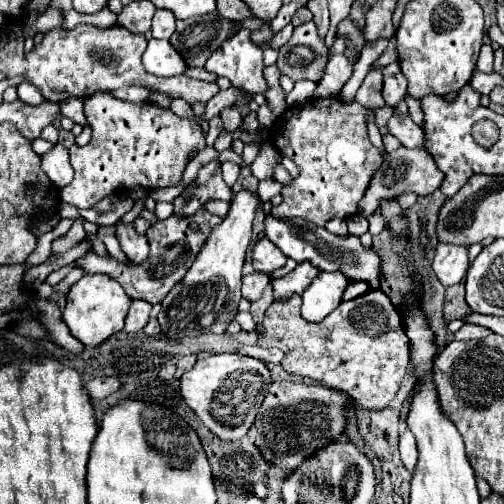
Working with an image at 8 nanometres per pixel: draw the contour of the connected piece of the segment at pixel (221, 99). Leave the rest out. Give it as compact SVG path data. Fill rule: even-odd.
M230 86L228 90L218 92L218 94L206 104L206 118L210 120L210 118L220 116L220 112L222 112L224 108L234 106L236 100L238 100L238 98L244 98L244 96L250 96L250 94L246 94L246 90L238 90L238 88L234 88L234 86Z

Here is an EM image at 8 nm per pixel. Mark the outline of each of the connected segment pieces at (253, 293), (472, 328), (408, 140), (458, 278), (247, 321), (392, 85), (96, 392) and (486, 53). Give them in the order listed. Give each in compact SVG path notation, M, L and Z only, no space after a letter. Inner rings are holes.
M252 272L252 274L244 276L242 278L242 298L246 298L248 302L260 300L268 282L270 282L270 278L266 274L260 274L260 272Z
M464 324L464 326L454 334L454 338L456 338L456 340L476 340L476 338L486 338L488 334L490 334L490 330L484 328L484 326Z
M394 114L388 120L388 130L406 148L422 148L424 146L424 130L418 124L414 124L408 114L402 114L402 116Z
M438 244L434 256L434 272L444 286L460 284L468 272L468 248L456 244Z
M238 310L238 312L236 312L235 320L246 332L252 332L256 330L256 324L254 323L252 315L249 312L243 312Z
M392 62L384 68L384 100L388 106L398 106L398 102L402 102L408 94L408 84L406 78L398 66L398 62Z
M94 378L84 388L86 388L90 400L104 400L120 388L120 382L116 378Z
M486 36L484 46L480 50L480 58L478 58L478 70L482 72L494 72L494 50L492 50L492 40L490 36Z

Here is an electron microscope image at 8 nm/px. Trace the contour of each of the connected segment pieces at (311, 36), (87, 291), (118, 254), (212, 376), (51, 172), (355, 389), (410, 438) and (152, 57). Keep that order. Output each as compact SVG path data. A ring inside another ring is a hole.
M304 22L294 28L294 34L286 46L278 50L278 70L296 80L318 82L324 76L324 66L328 62L328 48L316 34L314 22Z
M88 274L80 278L74 286L70 286L64 308L64 322L82 344L98 346L124 328L124 318L130 310L130 304L132 298L126 296L124 288L114 278L110 278L108 274Z
M116 236L104 238L104 244L106 244L106 250L108 250L108 254L110 254L110 256L112 256L114 260L122 260L122 262L130 262L130 260L126 260L126 256L122 254L122 248L120 248L120 244L118 244Z
M214 354L198 360L192 370L184 372L180 378L180 392L184 402L198 414L210 432L220 440L240 440L254 424L270 384L270 370L264 360L238 354Z
M56 144L56 148L52 148L48 154L42 156L42 170L50 176L50 180L58 188L70 184L74 170L68 160L68 150L62 144Z
M370 290L354 300L342 302L322 322L304 320L300 308L300 294L274 300L266 310L264 336L260 336L258 344L262 348L280 348L284 352L282 366L288 374L344 390L362 408L386 408L398 394L408 368L408 338L390 298L380 290Z
M404 430L400 436L400 456L404 466L412 472L418 460L418 450L416 450L416 442L414 442L414 434L410 430Z
M150 40L142 56L142 62L146 72L160 78L180 76L188 70L188 64L184 62L184 58L168 44L168 40Z

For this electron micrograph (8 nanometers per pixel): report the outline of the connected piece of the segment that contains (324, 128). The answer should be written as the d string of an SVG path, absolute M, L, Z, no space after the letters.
M312 98L302 106L288 108L276 122L272 124L268 132L270 140L274 140L276 148L282 152L282 156L288 156L300 170L298 178L290 186L284 186L282 198L284 202L276 208L272 208L274 216L278 218L304 218L308 222L314 222L318 226L324 226L332 218L348 218L358 212L358 202L364 196L368 182L374 174L374 170L382 164L382 154L378 148L372 146L366 134L366 108L362 108L358 102L342 102L340 98L326 98L318 100Z

